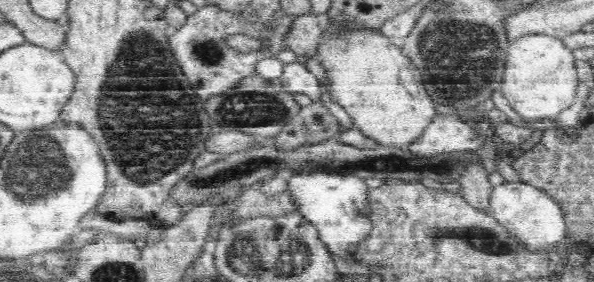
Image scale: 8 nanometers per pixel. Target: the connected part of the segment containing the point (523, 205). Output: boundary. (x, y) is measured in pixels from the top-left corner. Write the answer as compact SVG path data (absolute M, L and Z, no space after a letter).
M505 181L493 186L490 198L490 214L508 231L509 236L516 238L528 251L553 251L561 246L567 232L562 210L545 191L529 184Z

